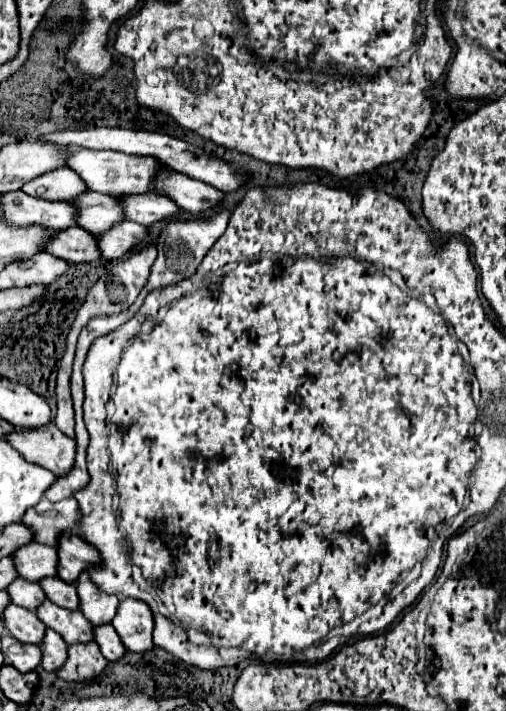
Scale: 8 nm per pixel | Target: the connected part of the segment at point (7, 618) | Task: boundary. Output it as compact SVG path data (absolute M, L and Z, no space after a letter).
M10 604L4 610L4 624L6 624L6 630L20 642L40 644L44 640L44 632L46 632L44 622L40 622L40 618L34 612L22 606Z

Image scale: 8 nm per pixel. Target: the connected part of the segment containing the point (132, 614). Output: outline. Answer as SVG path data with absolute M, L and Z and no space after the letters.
M124 598L112 620L112 626L128 650L144 652L154 648L154 614L146 602Z

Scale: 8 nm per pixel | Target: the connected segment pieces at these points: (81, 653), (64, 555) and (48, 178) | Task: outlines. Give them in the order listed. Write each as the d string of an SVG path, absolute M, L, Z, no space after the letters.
M96 642L76 644L68 648L68 662L56 672L62 680L84 682L98 676L108 666L108 660L100 654Z
M66 530L60 536L60 578L66 582L76 582L78 576L94 566L100 566L98 550L88 544L78 530Z
M64 166L60 170L34 178L34 182L26 182L22 190L26 194L46 198L46 200L72 200L88 192L88 186L74 170Z

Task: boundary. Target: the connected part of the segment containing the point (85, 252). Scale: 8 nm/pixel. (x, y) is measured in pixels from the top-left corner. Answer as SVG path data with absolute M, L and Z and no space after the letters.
M84 228L60 230L46 246L46 252L68 262L96 262L102 258L98 236Z

